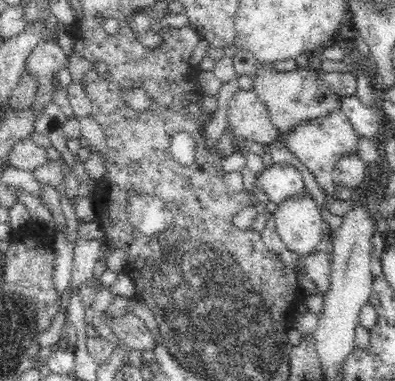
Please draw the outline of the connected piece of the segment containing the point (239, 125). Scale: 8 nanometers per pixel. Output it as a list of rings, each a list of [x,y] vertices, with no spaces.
[[[252,89],[239,90],[228,103],[228,127],[234,135],[268,146],[279,137],[279,128],[272,121],[265,103]]]

